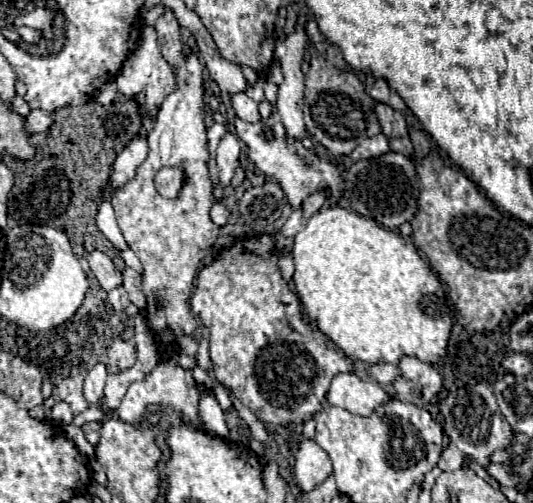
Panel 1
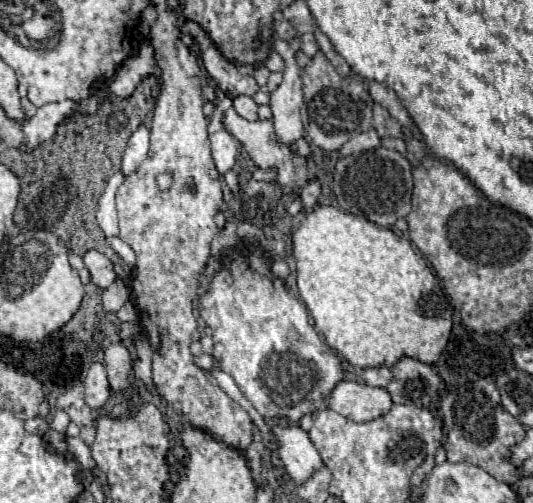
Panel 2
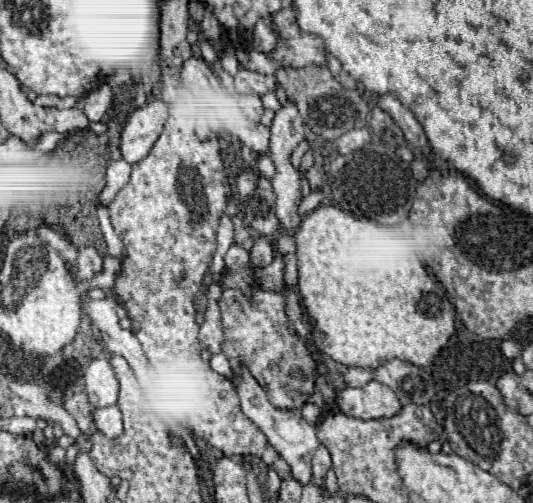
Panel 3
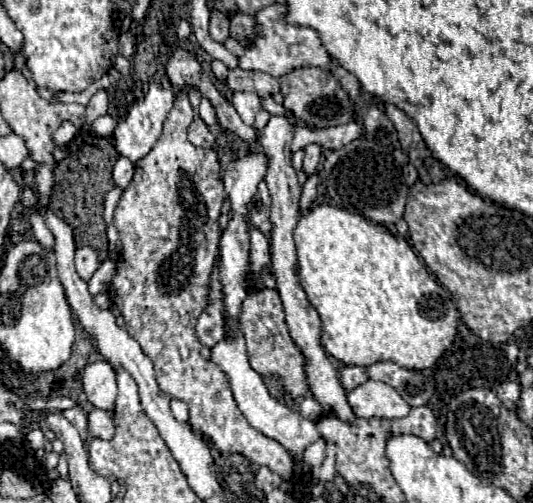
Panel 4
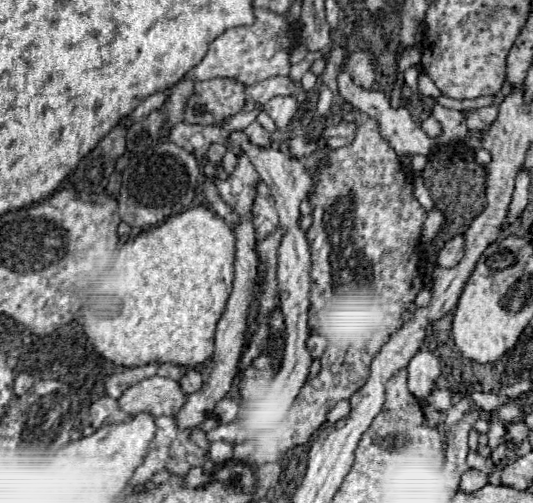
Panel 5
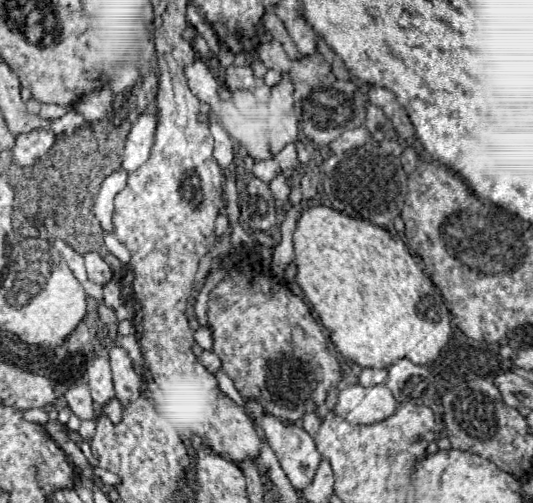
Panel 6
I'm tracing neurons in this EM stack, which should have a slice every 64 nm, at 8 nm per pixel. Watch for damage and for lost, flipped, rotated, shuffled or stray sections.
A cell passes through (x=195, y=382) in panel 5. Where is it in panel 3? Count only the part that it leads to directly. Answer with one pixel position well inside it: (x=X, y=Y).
(x=355, y=377)

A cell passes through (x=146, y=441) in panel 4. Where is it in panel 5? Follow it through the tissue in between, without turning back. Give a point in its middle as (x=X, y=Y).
(x=398, y=442)

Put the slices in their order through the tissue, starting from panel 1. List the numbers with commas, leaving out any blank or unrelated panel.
1, 2, 6, 3, 4, 5

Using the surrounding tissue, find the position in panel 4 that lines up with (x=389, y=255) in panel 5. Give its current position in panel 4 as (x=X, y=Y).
(x=140, y=253)

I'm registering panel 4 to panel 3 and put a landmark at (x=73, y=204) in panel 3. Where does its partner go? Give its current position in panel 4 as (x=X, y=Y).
(x=78, y=205)

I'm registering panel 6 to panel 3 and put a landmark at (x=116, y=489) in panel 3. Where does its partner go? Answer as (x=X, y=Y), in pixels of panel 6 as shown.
(x=116, y=481)

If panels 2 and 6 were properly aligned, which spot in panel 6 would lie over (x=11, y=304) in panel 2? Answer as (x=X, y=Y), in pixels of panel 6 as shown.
(x=18, y=307)

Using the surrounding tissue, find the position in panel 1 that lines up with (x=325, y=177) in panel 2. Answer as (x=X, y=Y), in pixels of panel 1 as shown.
(x=334, y=179)

